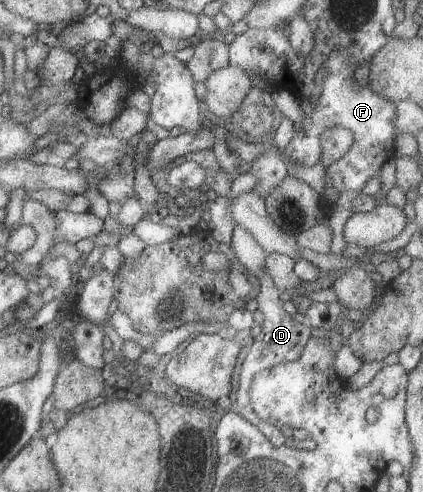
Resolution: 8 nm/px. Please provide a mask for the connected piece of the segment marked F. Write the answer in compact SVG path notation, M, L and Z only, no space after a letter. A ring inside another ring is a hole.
M333 49L325 60L323 68L327 74L317 98L312 100L313 113L304 116L302 125L298 130L293 129L291 140L284 148L283 154L287 155L300 165L310 167L320 162L321 145L320 136L329 127L341 127L352 132L353 142L343 153L341 158L326 167L330 185L338 192L344 190L360 191L367 182L367 178L377 177L382 164L394 154L394 118L396 110L394 104L388 99L375 95L368 86L368 82L361 86L353 84L351 76L356 68L344 49Z

